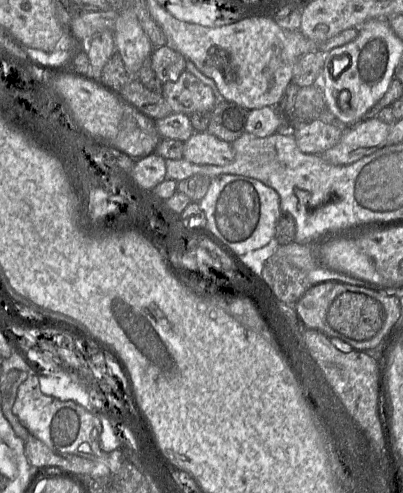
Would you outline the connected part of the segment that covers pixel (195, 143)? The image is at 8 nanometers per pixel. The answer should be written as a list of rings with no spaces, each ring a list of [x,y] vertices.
[[[195,132],[183,144],[183,158],[196,164],[226,165],[234,159],[231,143],[205,132]]]

